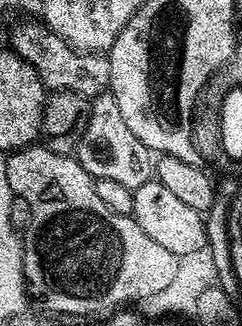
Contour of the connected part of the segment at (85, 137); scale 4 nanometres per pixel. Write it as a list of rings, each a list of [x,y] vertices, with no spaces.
[[[111,91],[100,93],[91,101],[86,123],[79,136],[74,158],[82,166],[82,170],[89,172],[96,180],[118,182],[133,189],[153,179],[153,153],[146,146],[142,146],[142,142],[138,142],[137,136],[130,130],[126,113],[118,110],[118,102]]]

